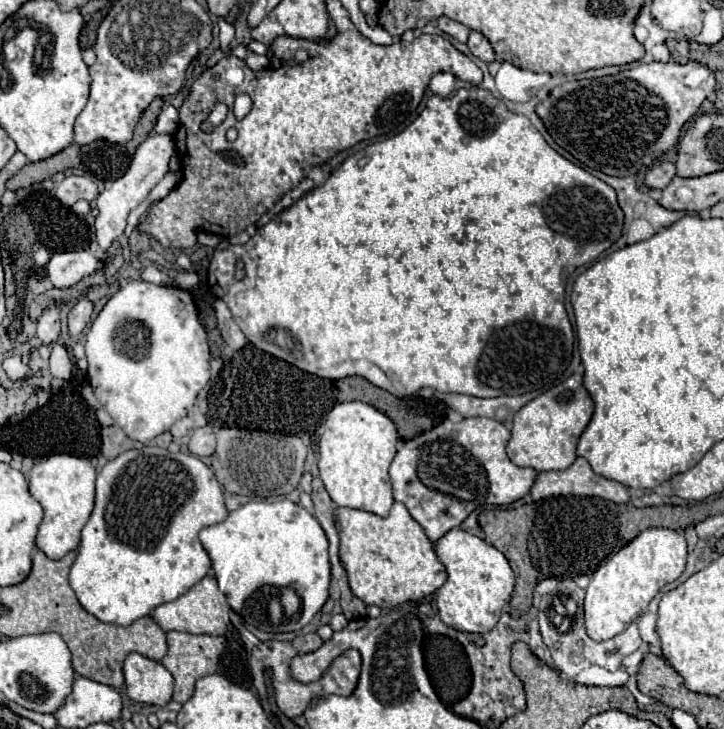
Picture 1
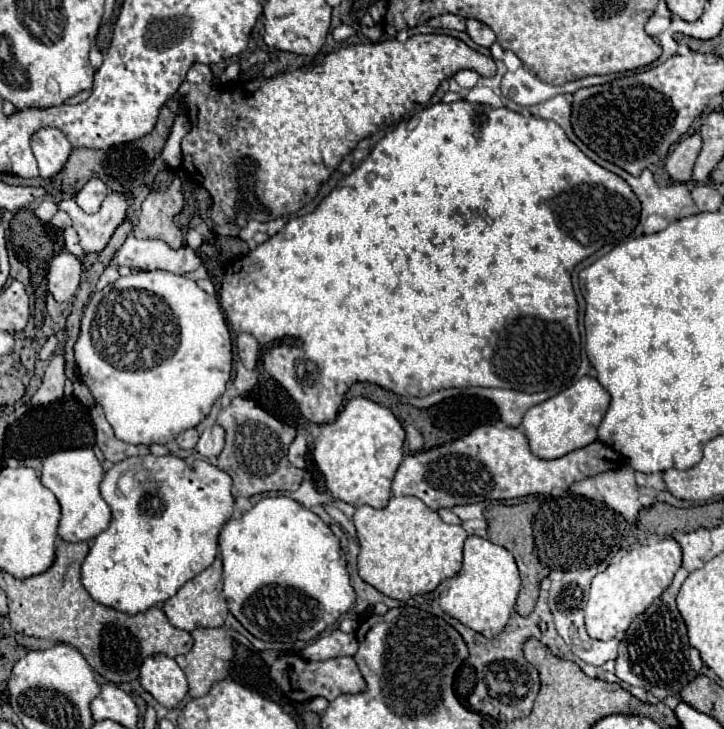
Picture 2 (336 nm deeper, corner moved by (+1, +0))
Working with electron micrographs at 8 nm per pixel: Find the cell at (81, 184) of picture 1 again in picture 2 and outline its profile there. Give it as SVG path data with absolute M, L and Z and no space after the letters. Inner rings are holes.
M45 198L41 204L39 204L39 218L43 222L49 222L57 212L57 204L51 200L51 198Z

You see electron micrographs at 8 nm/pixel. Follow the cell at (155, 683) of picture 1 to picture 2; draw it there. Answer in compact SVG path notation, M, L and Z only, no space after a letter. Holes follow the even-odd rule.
M165 654L145 658L141 666L141 684L165 708L177 708L189 690L185 672Z

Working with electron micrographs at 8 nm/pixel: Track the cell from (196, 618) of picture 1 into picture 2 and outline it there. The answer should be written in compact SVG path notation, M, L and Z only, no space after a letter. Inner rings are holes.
M217 554L215 562L203 570L201 574L197 574L195 578L191 578L189 582L185 582L179 592L169 598L163 606L169 622L175 626L175 628L181 628L181 630L187 630L187 632L193 632L195 628L213 628L213 626L223 626L225 624L225 618L229 614L227 610L227 602L225 598L221 596L221 572L223 572L223 566L221 566L221 554Z

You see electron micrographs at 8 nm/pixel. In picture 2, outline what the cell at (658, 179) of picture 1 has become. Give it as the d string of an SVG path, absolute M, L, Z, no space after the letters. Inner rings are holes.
M699 132L691 134L691 136L685 136L675 146L675 150L665 160L665 170L669 172L669 176L673 180L679 180L679 182L689 182L691 180L693 164L697 160L699 152L701 152L701 146L703 146L703 140L701 140Z

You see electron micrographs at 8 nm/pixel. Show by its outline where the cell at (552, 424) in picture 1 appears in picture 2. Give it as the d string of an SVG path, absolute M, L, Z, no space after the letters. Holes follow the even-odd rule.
M583 376L573 386L559 392L557 396L529 408L523 418L523 428L529 438L531 452L539 458L553 460L595 442L597 426L601 424L609 408L609 402L611 402L611 396L599 382L591 376Z

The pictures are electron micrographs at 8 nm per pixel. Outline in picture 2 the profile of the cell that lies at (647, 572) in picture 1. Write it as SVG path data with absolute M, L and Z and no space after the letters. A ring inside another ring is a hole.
M665 538L665 540L659 540L659 542L651 542L651 544L639 544L635 548L629 548L627 552L619 554L609 564L609 568L605 572L597 574L591 582L589 598L587 598L587 604L585 604L587 634L595 640L611 640L619 632L625 632L629 628L629 624L633 622L633 618L643 614L649 608L649 604L653 600L657 600L671 586L671 580L673 580L675 572L679 570L679 566L681 566L681 546L673 538Z

